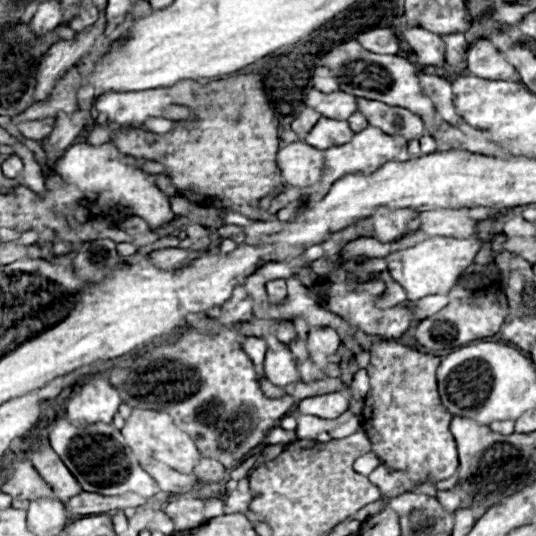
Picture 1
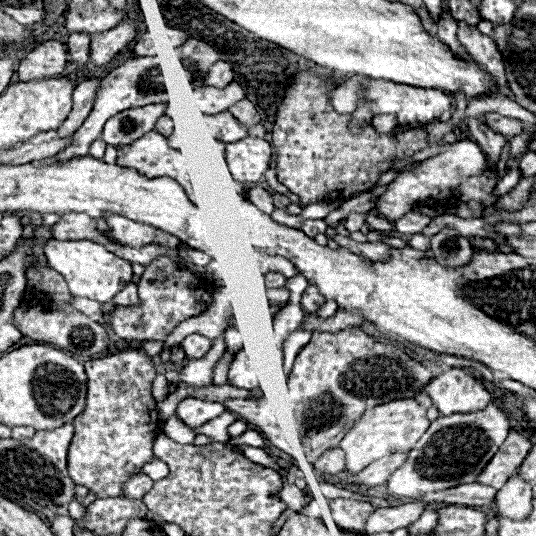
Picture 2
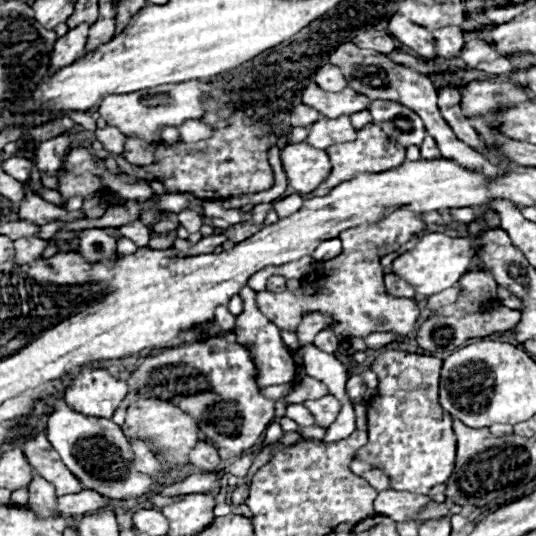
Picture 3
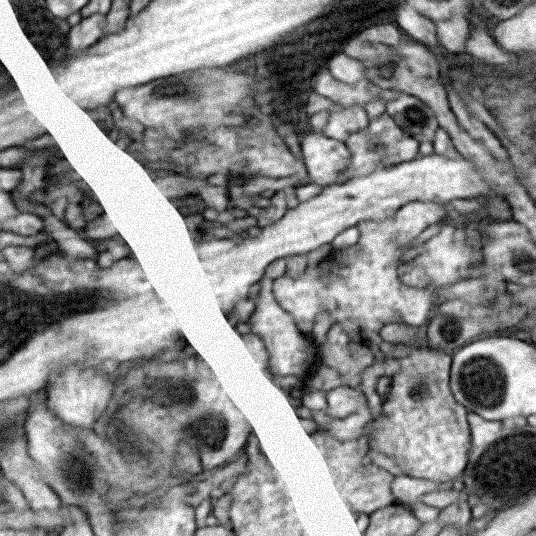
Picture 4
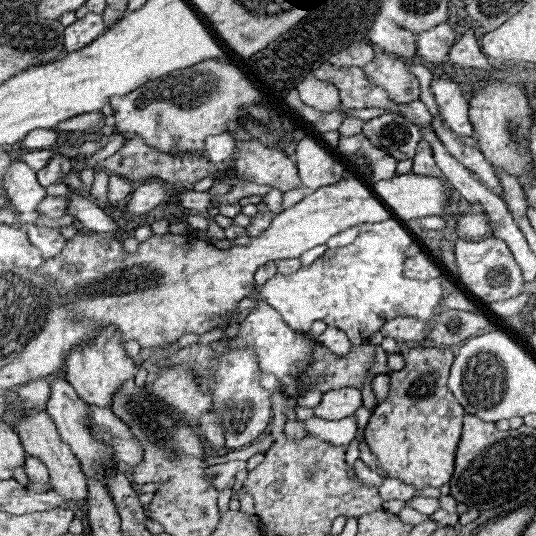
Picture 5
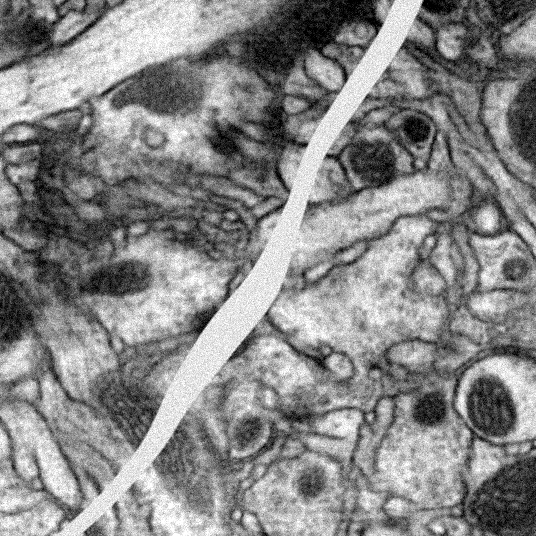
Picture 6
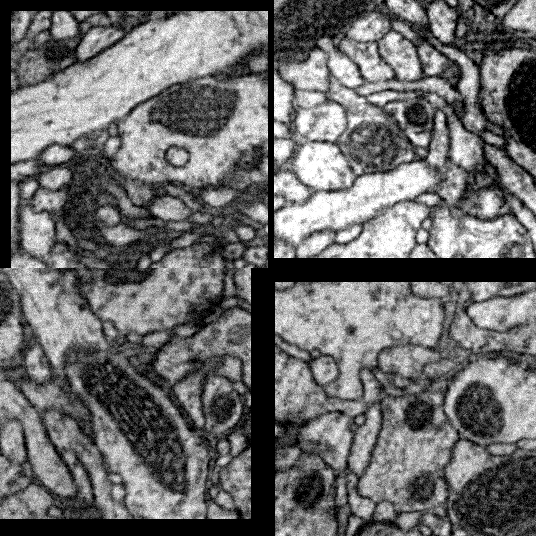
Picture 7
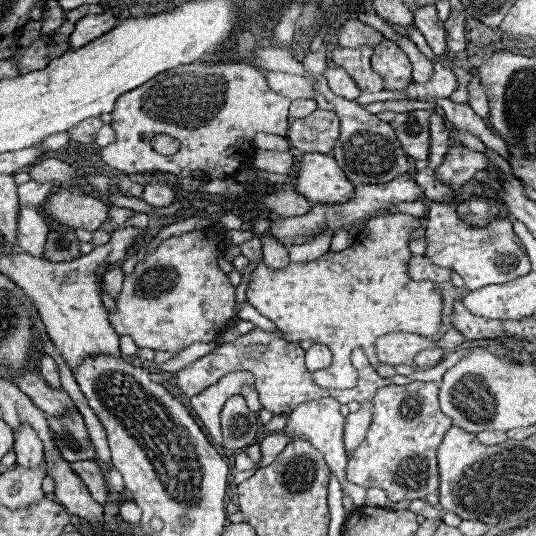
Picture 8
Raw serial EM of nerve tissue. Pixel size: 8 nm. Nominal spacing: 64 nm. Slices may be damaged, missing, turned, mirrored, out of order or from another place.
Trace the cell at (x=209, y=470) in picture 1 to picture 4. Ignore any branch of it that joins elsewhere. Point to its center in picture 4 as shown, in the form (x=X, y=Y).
(x=186, y=461)

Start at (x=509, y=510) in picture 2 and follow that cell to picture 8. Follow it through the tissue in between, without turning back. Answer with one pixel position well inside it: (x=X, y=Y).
(x=28, y=446)

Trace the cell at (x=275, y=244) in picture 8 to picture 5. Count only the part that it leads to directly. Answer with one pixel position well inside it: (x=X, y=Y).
(x=288, y=266)

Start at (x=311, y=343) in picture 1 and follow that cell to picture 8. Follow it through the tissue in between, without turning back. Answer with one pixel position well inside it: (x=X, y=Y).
(x=320, y=357)

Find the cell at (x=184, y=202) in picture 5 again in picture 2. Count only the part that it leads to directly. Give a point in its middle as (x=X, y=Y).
(x=353, y=223)

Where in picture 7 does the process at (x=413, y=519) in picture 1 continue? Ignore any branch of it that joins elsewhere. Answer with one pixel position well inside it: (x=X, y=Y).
(x=386, y=512)

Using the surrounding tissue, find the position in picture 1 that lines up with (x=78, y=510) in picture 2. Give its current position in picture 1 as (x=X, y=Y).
(x=446, y=505)

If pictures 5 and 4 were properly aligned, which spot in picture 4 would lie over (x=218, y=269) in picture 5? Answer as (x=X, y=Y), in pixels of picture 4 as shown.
(x=230, y=264)

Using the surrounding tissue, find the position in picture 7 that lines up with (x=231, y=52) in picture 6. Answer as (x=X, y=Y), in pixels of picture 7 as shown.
(x=257, y=73)

